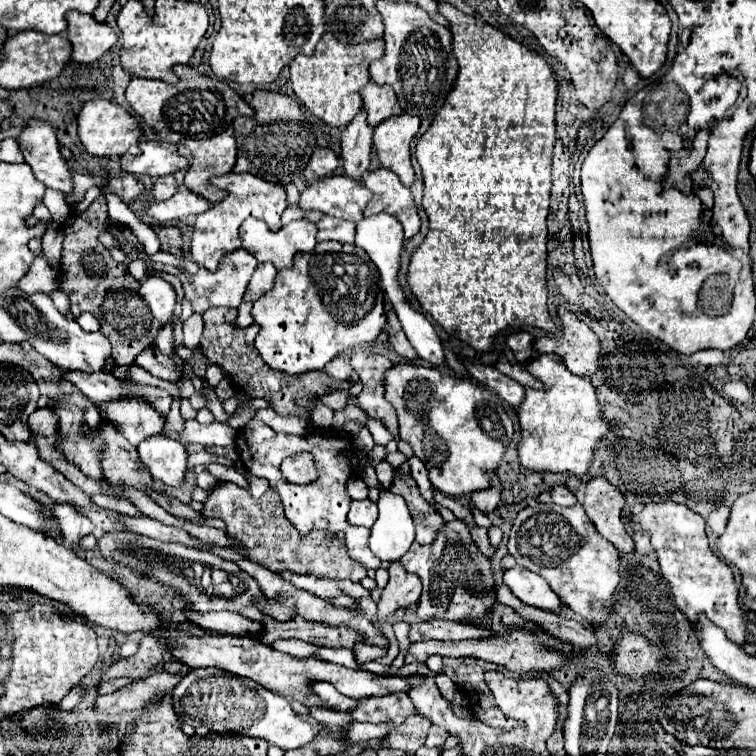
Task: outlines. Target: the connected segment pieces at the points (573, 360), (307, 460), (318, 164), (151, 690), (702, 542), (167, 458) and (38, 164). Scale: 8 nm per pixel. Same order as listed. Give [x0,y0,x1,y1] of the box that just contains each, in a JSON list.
[[532,308,600,376],[282,454,316,482],[304,148,338,182],[96,665,190,714],[630,502,746,644],[138,434,186,486],[16,118,72,192]]

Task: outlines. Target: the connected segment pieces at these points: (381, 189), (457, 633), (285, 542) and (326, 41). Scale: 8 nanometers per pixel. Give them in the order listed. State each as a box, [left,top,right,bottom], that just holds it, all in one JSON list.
[[362,168,420,238],[410,620,490,642],[200,482,366,582],[290,32,384,128]]

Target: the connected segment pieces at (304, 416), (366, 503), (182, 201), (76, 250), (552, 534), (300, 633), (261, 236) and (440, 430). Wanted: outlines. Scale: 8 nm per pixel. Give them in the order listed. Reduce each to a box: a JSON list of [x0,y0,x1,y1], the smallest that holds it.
[[200,306,352,422],[348,500,378,528],[148,184,212,224],[60,176,176,366],[508,504,618,622],[260,616,362,648],[240,218,318,270],[386,364,514,496]]

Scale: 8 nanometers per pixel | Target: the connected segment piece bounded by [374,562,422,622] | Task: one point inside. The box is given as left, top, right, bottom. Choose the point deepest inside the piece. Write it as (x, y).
(403, 589)

